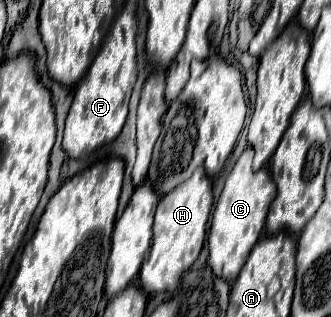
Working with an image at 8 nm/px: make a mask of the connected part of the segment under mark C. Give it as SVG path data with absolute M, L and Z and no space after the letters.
M247 146L225 180L225 186L215 204L211 228L209 228L209 266L213 268L217 276L229 282L237 278L241 266L247 260L247 254L259 240L261 230L265 226L265 216L275 198L275 183L268 170L263 167L253 172L251 162L253 162L253 148Z

